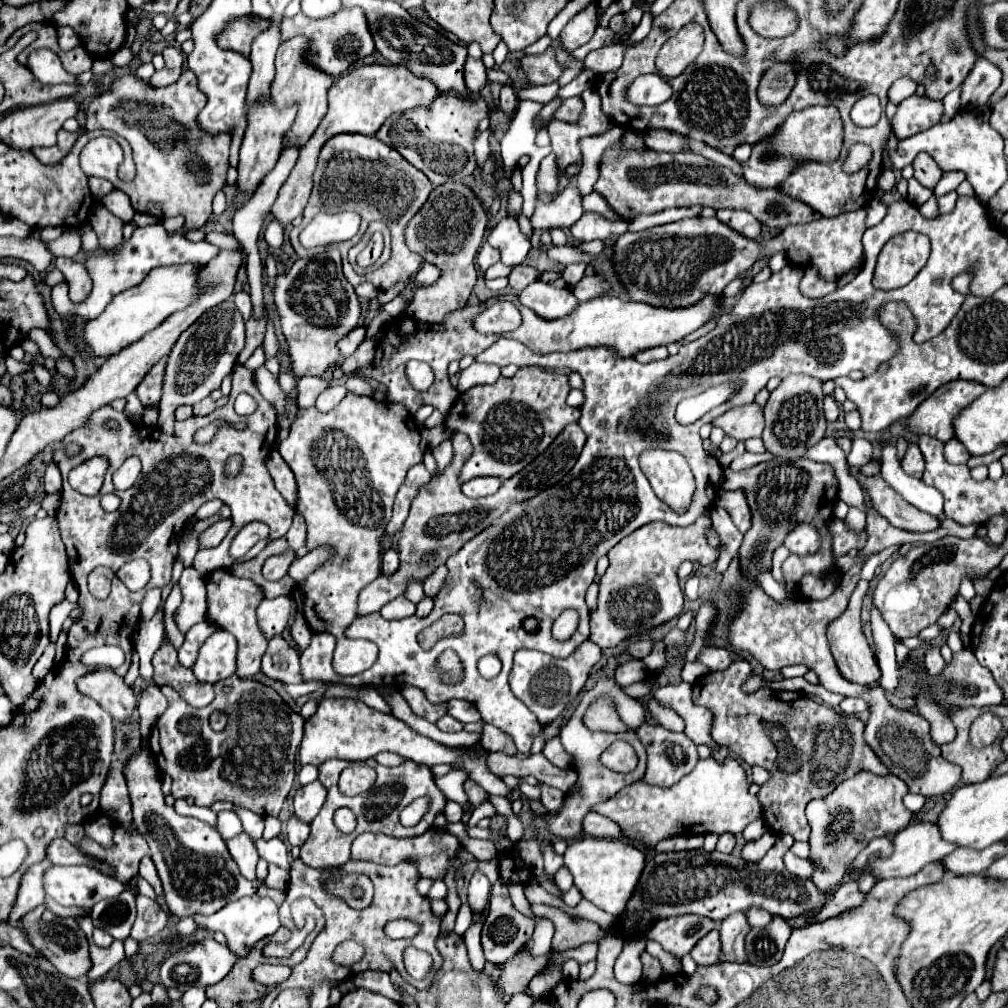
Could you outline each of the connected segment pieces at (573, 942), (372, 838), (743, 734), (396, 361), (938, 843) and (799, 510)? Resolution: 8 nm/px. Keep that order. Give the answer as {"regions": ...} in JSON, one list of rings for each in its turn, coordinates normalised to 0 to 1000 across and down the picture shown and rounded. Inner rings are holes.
{"regions":[[[[534,898],[528,902],[534,902],[532,908],[544,908],[544,912],[550,916],[552,926],[548,932],[548,943],[552,945],[571,941],[579,936],[593,935],[599,929],[595,919],[590,915],[573,914],[569,916],[565,910],[562,910],[560,906],[544,898]]],[[[425,822],[421,828],[417,830],[409,830],[409,832],[395,832],[395,830],[383,830],[379,826],[359,826],[353,830],[353,834],[349,836],[349,852],[359,852],[359,854],[369,854],[375,858],[395,858],[399,854],[407,854],[417,868],[427,870],[427,872],[438,872],[442,862],[444,862],[444,850],[448,848],[456,848],[456,856],[468,852],[468,848],[456,840],[456,834],[442,826],[440,822]]],[[[730,656],[720,666],[700,668],[690,674],[687,695],[706,705],[706,723],[704,729],[710,737],[726,743],[730,749],[740,749],[742,759],[756,759],[766,767],[766,773],[754,781],[752,795],[756,799],[758,814],[766,826],[786,826],[790,834],[802,834],[804,820],[798,811],[800,797],[808,791],[819,791],[831,777],[845,771],[855,763],[861,763],[869,769],[881,769],[883,765],[873,757],[865,743],[857,735],[857,717],[849,709],[835,709],[819,699],[812,699],[792,686],[748,686],[740,688],[736,680],[742,676],[746,662],[742,656]]],[[[463,303],[456,309],[452,309],[452,311],[442,313],[440,318],[431,321],[413,318],[413,316],[406,313],[391,316],[389,322],[383,326],[383,332],[377,336],[377,340],[373,344],[371,360],[367,364],[355,368],[355,370],[361,372],[361,374],[369,374],[375,380],[383,382],[385,394],[389,392],[389,398],[401,402],[407,410],[413,410],[413,406],[419,404],[419,402],[431,402],[433,406],[437,406],[438,412],[444,412],[444,408],[448,406],[448,402],[454,396],[454,390],[448,384],[446,374],[444,374],[444,362],[448,358],[456,358],[464,350],[466,352],[474,352],[474,350],[478,350],[480,346],[484,346],[492,338],[492,332],[474,330],[469,323],[469,316],[480,305],[481,303]],[[407,356],[423,358],[429,364],[433,376],[431,376],[431,382],[425,388],[413,388],[407,382],[407,378],[405,378],[405,374],[401,370],[401,362]]],[[[913,814],[913,816],[903,816],[899,822],[895,822],[893,826],[889,826],[889,832],[887,834],[887,846],[885,850],[881,852],[871,852],[867,850],[863,854],[861,860],[857,862],[863,862],[867,868],[879,872],[879,870],[901,870],[901,868],[907,868],[911,866],[917,858],[921,856],[927,856],[927,854],[935,854],[938,848],[942,848],[946,844],[946,836],[940,836],[935,832],[933,828],[933,822],[931,822],[931,816],[923,816],[923,814]]],[[[800,453],[790,457],[764,455],[732,469],[728,469],[726,465],[718,465],[714,483],[716,485],[736,483],[740,487],[742,501],[746,505],[746,523],[738,529],[738,539],[732,547],[738,564],[742,564],[746,572],[750,572],[752,564],[762,564],[766,561],[766,547],[772,541],[776,541],[784,517],[788,519],[806,517],[806,521],[817,521],[817,517],[825,513],[825,503],[831,485],[829,481],[831,477],[821,459],[810,459]]]]}

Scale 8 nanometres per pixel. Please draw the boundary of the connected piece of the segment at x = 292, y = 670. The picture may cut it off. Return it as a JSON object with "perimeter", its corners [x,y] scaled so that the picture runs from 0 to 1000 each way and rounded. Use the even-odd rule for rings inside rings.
{"perimeter":[[[272,630],[268,634],[266,646],[260,654],[260,668],[268,674],[276,674],[283,679],[301,677],[298,668],[297,650],[284,638],[280,630]]]}

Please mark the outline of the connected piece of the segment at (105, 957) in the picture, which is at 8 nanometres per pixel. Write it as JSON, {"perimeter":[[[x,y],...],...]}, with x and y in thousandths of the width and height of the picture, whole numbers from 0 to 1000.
{"perimeter":[[[85,928],[85,930],[89,934],[89,951],[91,951],[91,959],[85,965],[85,971],[91,975],[99,971],[105,963],[109,963],[113,957],[117,957],[121,951],[125,951],[125,947],[123,947],[121,934],[113,934],[107,941],[101,941],[91,934],[91,928]]]}

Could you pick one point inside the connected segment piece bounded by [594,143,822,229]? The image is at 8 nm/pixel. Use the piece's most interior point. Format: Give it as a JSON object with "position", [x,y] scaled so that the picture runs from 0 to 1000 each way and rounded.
{"position":[639,184]}

